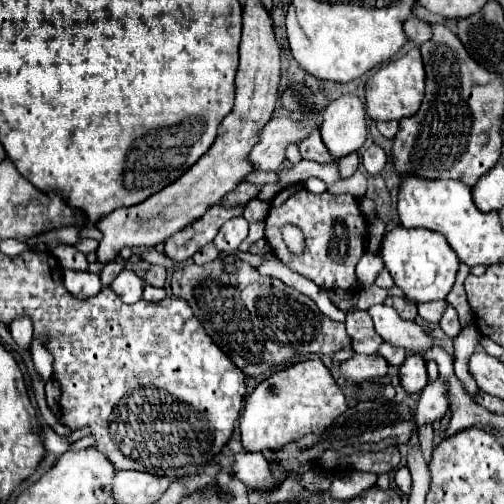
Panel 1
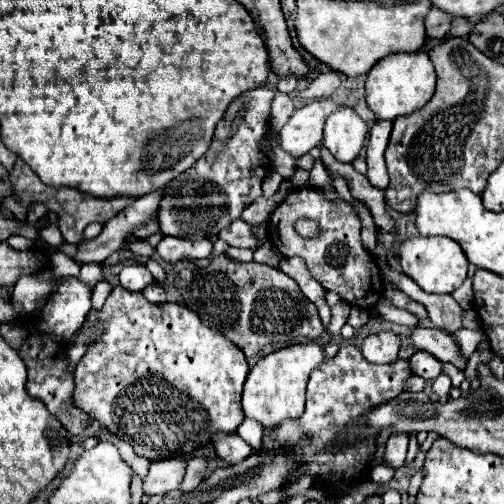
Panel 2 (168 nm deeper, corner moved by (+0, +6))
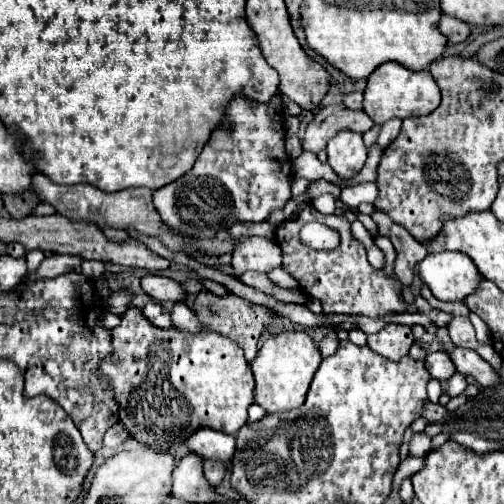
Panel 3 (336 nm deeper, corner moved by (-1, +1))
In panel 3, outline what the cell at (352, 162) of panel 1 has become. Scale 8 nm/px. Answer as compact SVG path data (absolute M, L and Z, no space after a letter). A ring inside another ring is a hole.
M374 211L374 213L372 213L372 219L376 221L380 235L386 235L386 237L392 241L394 249L396 249L394 275L402 281L402 285L410 287L412 281L414 281L416 265L428 255L426 247L420 245L404 227L392 223L392 221L386 217L386 213Z

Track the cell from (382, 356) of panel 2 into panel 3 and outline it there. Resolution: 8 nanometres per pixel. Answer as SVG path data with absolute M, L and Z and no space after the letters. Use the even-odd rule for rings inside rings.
M390 323L378 333L368 335L368 347L392 361L398 361L400 357L408 355L408 349L412 343L414 343L414 337L410 327L400 323Z

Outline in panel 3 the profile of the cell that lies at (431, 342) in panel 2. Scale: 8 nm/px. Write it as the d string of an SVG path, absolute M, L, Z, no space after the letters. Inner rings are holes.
M454 349L450 353L456 371L464 373L464 375L472 375L480 385L484 387L500 387L500 379L498 373L492 369L492 365L488 365L476 351L472 349Z

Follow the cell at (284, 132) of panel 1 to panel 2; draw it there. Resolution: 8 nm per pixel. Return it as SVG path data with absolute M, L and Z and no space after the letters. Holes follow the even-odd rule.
M313 100L307 106L297 108L287 124L279 130L279 146L293 158L301 158L311 148L321 144L323 124L337 108L339 104L331 100Z

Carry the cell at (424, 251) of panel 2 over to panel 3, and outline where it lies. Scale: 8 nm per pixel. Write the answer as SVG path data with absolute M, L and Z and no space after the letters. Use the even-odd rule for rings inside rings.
M456 251L428 253L426 259L418 263L418 273L440 301L464 301L482 281L474 261Z

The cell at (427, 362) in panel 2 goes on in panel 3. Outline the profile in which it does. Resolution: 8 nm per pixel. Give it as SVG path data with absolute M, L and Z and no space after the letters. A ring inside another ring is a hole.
M436 351L436 353L428 353L426 357L426 367L428 367L428 373L442 381L442 379L450 379L454 373L456 373L456 367L452 365L452 359L448 357L446 351Z

